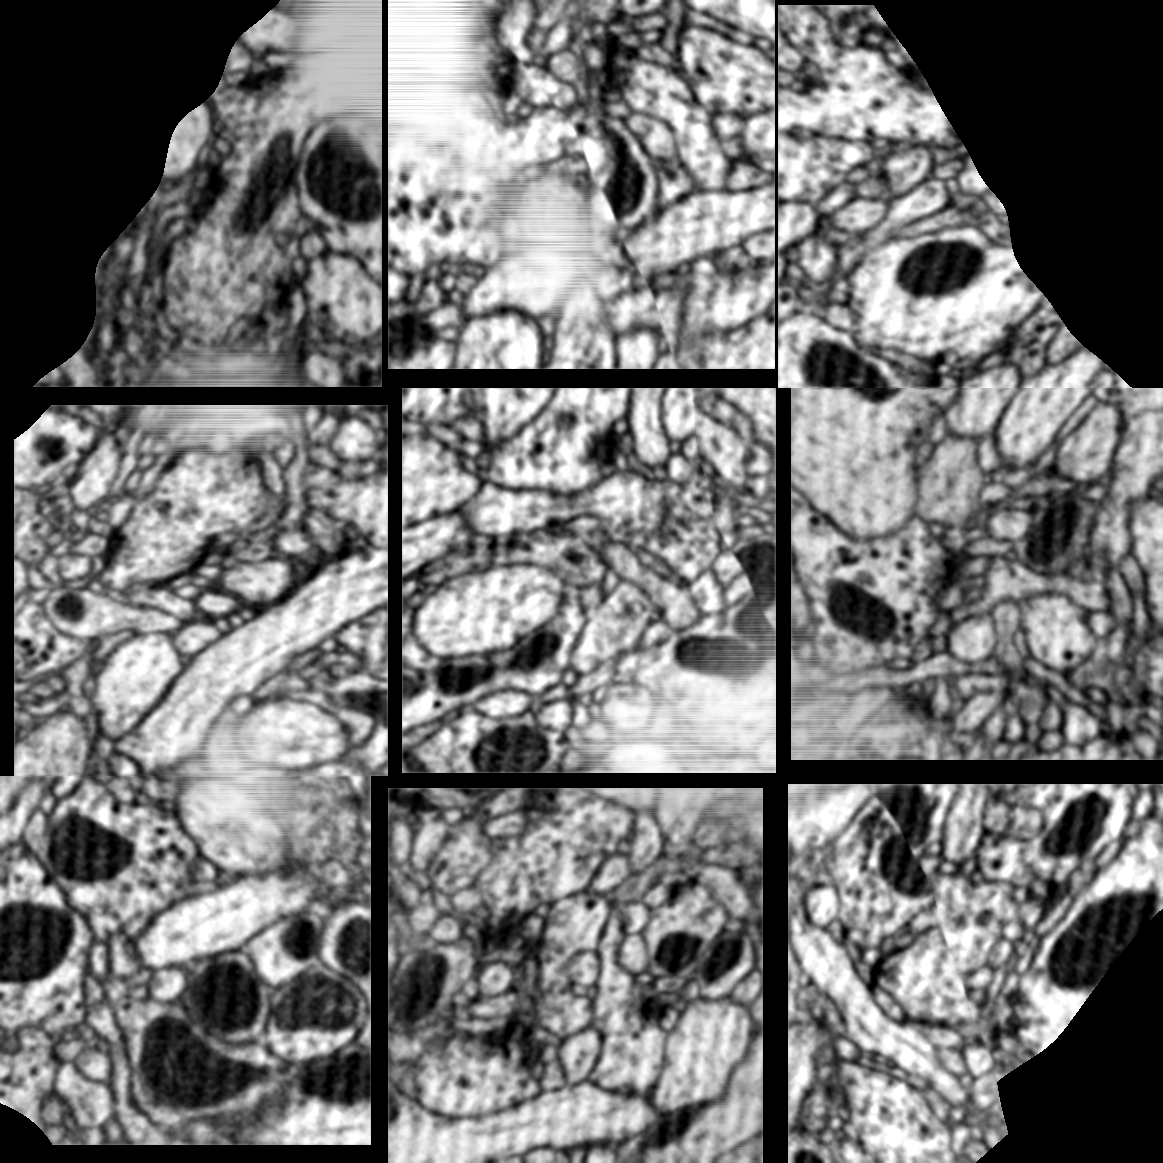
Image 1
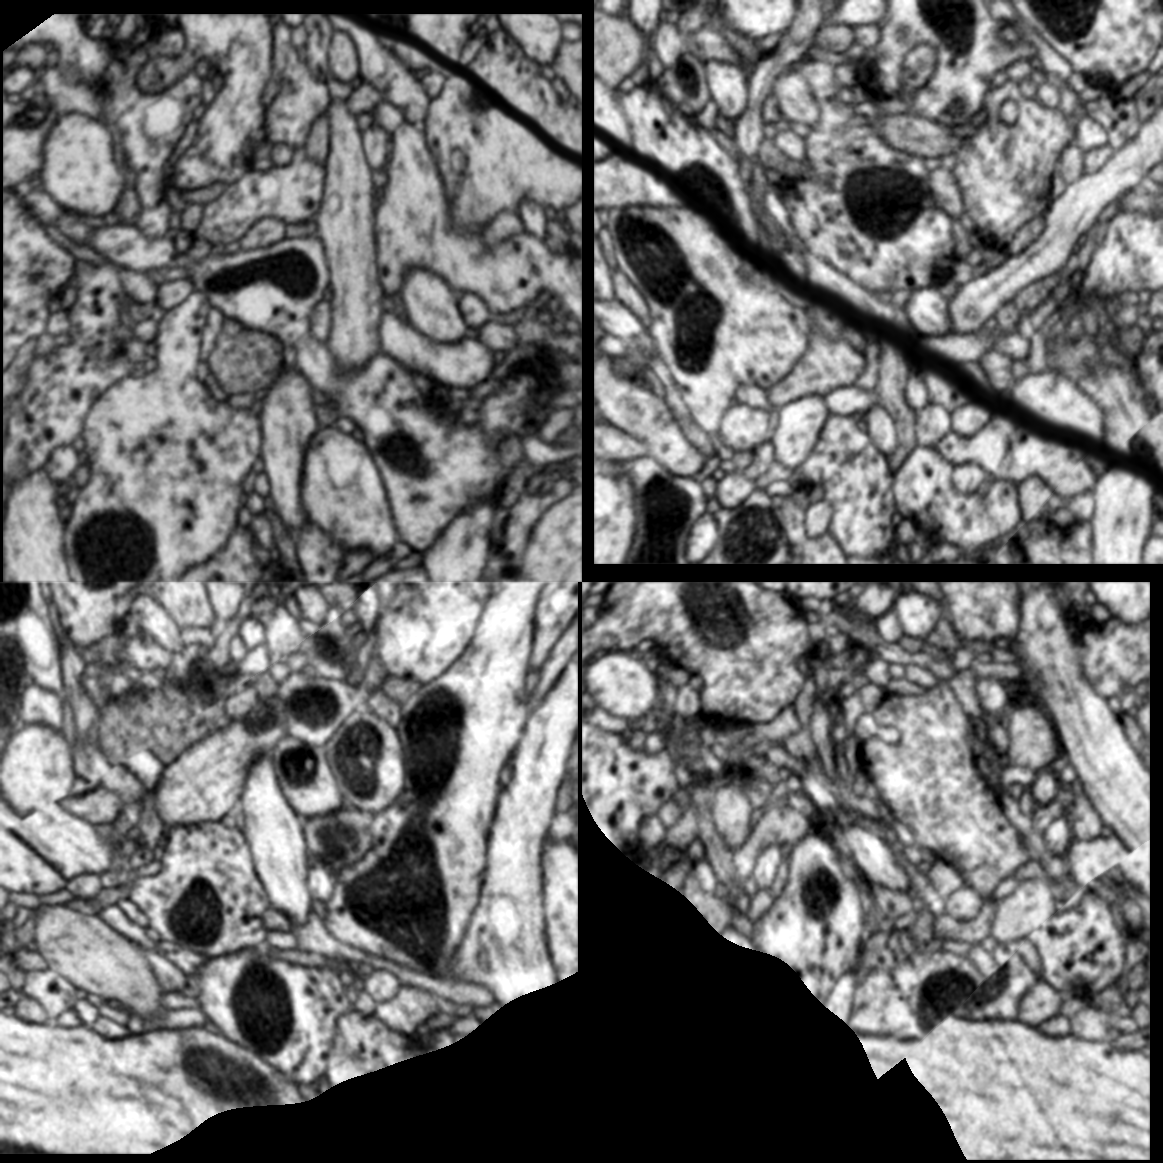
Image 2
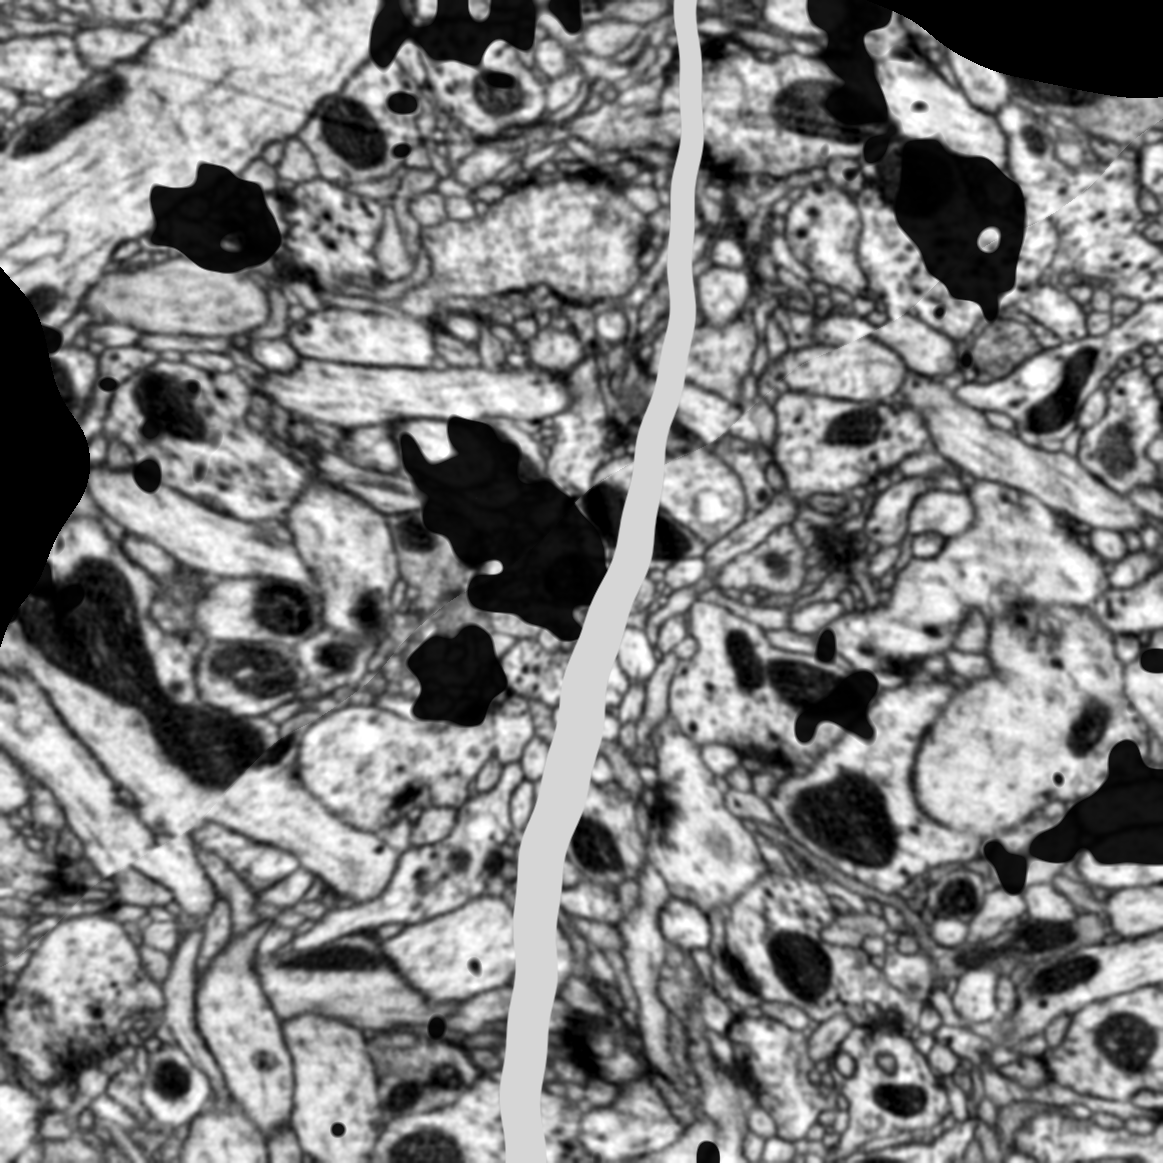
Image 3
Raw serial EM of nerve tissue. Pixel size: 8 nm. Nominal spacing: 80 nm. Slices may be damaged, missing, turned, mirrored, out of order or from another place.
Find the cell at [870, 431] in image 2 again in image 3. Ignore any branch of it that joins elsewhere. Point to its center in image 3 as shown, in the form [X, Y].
[609, 726]

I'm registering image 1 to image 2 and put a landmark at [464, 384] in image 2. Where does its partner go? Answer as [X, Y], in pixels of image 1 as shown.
[635, 457]

